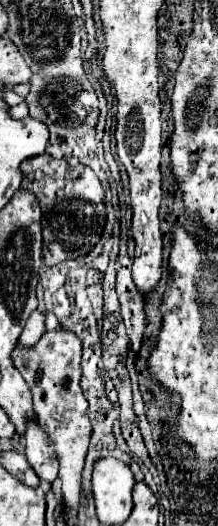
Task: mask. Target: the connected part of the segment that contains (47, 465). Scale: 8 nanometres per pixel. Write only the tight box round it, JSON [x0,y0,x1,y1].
[26,421,58,483]

